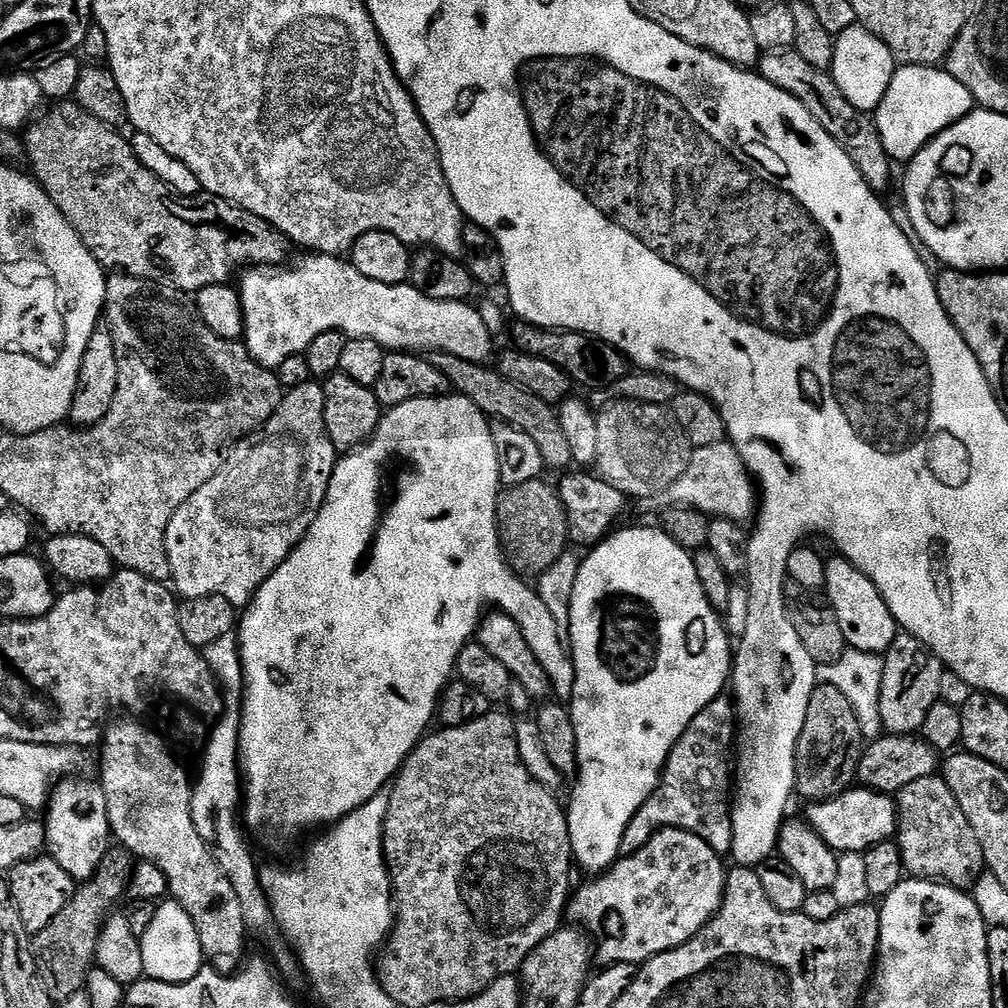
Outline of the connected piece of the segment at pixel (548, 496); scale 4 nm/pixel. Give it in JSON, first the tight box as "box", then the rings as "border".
{"box":[496,478,570,578],"border":[[[541,478],[522,482],[513,488],[505,487],[496,503],[496,527],[500,529],[500,546],[504,550],[504,559],[508,561],[508,567],[513,573],[521,578],[539,578],[543,572],[550,570],[550,566],[554,566],[554,562],[558,562],[558,558],[566,555],[567,548],[564,547],[569,547],[570,544],[562,498],[557,485],[547,484],[546,480]]]}

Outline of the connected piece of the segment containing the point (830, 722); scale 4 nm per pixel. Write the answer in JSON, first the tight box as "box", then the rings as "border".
{"box":[796,683,862,802],"border":[[[817,683],[810,694],[810,706],[806,706],[806,722],[802,722],[802,734],[796,747],[796,792],[804,802],[832,800],[853,787],[856,780],[856,767],[862,755],[862,737],[858,726],[858,714],[846,699],[846,694],[829,684]]]}

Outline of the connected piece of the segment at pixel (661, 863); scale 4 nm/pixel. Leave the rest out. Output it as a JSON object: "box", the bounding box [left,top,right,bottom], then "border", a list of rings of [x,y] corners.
{"box":[566,828,726,966],"border":[[[662,828],[659,832],[655,832],[648,839],[646,846],[642,846],[636,852],[629,852],[621,855],[620,859],[610,868],[604,869],[603,872],[588,878],[588,881],[581,886],[580,889],[571,893],[566,916],[573,925],[579,926],[594,941],[594,960],[597,965],[607,966],[609,964],[635,964],[637,966],[644,964],[650,958],[654,958],[658,954],[662,954],[666,950],[674,950],[678,946],[682,946],[686,942],[690,942],[690,938],[694,938],[699,932],[712,921],[712,915],[720,909],[720,903],[724,900],[724,881],[726,879],[726,867],[722,861],[721,853],[716,852],[702,838],[698,838],[694,834],[690,834],[681,828]]]}

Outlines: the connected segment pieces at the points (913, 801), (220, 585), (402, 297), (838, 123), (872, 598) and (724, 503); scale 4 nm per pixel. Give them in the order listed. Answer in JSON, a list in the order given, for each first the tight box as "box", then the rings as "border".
[{"box":[895,775,985,890],"border":[[[943,775],[918,778],[895,797],[898,813],[898,843],[905,873],[921,880],[950,884],[961,890],[975,885],[985,871],[984,851],[962,810],[950,794]]]},{"box":[164,382,337,610],"border":[[[309,382],[297,388],[287,389],[284,394],[284,401],[280,403],[278,410],[274,410],[274,414],[266,421],[263,428],[251,436],[244,437],[228,453],[224,465],[218,470],[218,474],[214,474],[214,478],[210,478],[210,482],[206,482],[198,491],[193,492],[192,497],[170,518],[170,522],[166,526],[164,545],[166,546],[170,584],[175,595],[184,600],[193,600],[203,596],[221,596],[226,598],[226,602],[230,602],[233,608],[237,610],[247,608],[252,602],[252,597],[266,582],[266,578],[270,578],[270,574],[274,570],[278,570],[281,562],[299,546],[301,538],[308,533],[308,527],[312,525],[314,518],[320,513],[320,507],[324,505],[326,490],[330,484],[332,472],[336,469],[337,459],[336,447],[334,442],[330,442],[330,434],[326,430],[323,387],[319,383]]]},{"box":[238,254,494,370],"border":[[[304,254],[301,260],[294,260],[283,266],[250,268],[239,277],[241,280],[240,284],[238,283],[238,291],[244,311],[242,343],[248,349],[248,353],[264,368],[279,370],[282,362],[286,362],[286,358],[307,353],[310,342],[314,342],[318,334],[327,332],[342,332],[349,338],[370,338],[385,350],[417,354],[445,352],[454,354],[454,358],[462,358],[466,362],[475,364],[484,364],[493,359],[494,334],[482,322],[479,307],[471,303],[462,300],[438,302],[413,288],[411,283],[374,282],[366,278],[366,274],[359,272],[351,262],[344,261],[343,264],[340,256]]]},{"box":[758,50,894,194],"border":[[[794,50],[764,52],[760,58],[758,71],[762,78],[766,78],[766,82],[798,98],[798,102],[802,102],[802,106],[806,106],[806,110],[814,114],[822,130],[826,130],[826,134],[830,134],[830,138],[834,138],[834,142],[838,142],[838,146],[846,150],[850,162],[854,162],[858,174],[862,174],[864,181],[872,187],[872,191],[884,194],[892,184],[894,164],[882,146],[882,138],[876,129],[875,119],[869,113],[859,112],[857,108],[850,106],[850,102],[846,102],[842,90],[838,90],[834,82],[831,71],[810,66],[810,62],[806,62],[806,58],[802,58],[802,54]]]},{"box":[822,554,898,652],"border":[[[839,554],[833,557],[826,563],[826,580],[822,592],[828,595],[826,604],[841,626],[845,645],[853,652],[887,652],[898,635],[898,625],[894,614],[890,614],[890,606],[886,606],[882,594],[878,594],[878,586],[874,586],[874,582],[870,582],[862,570]]]},{"box":[663,439,758,521],"border":[[[727,439],[714,442],[714,446],[692,449],[692,457],[678,482],[663,493],[663,503],[668,506],[683,506],[703,512],[709,518],[751,521],[758,512],[758,488],[748,468],[742,462],[738,450]]]}]

